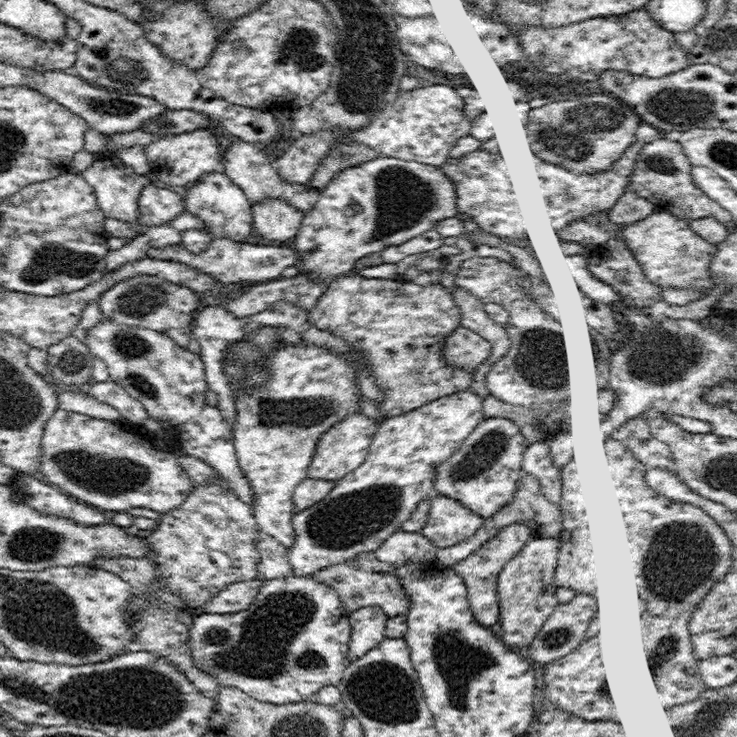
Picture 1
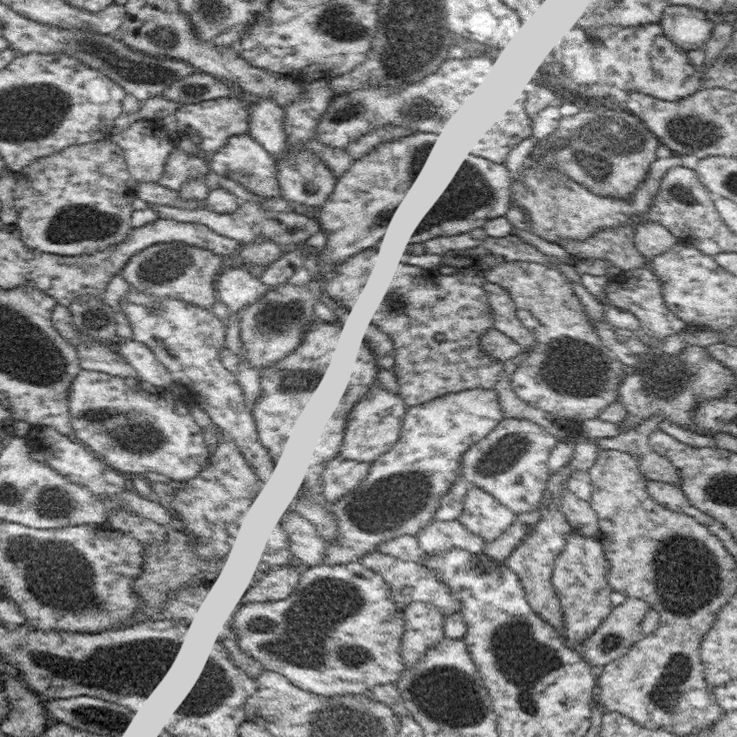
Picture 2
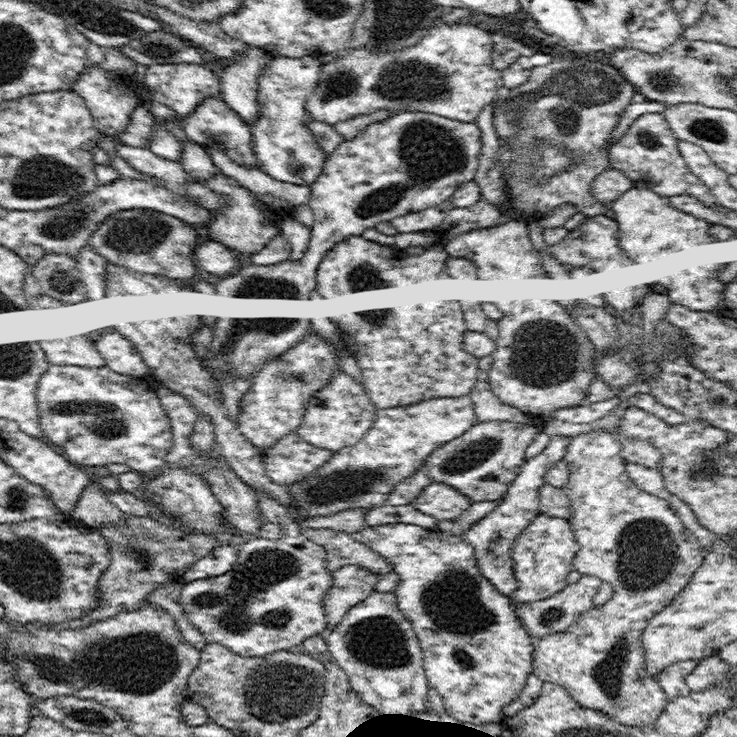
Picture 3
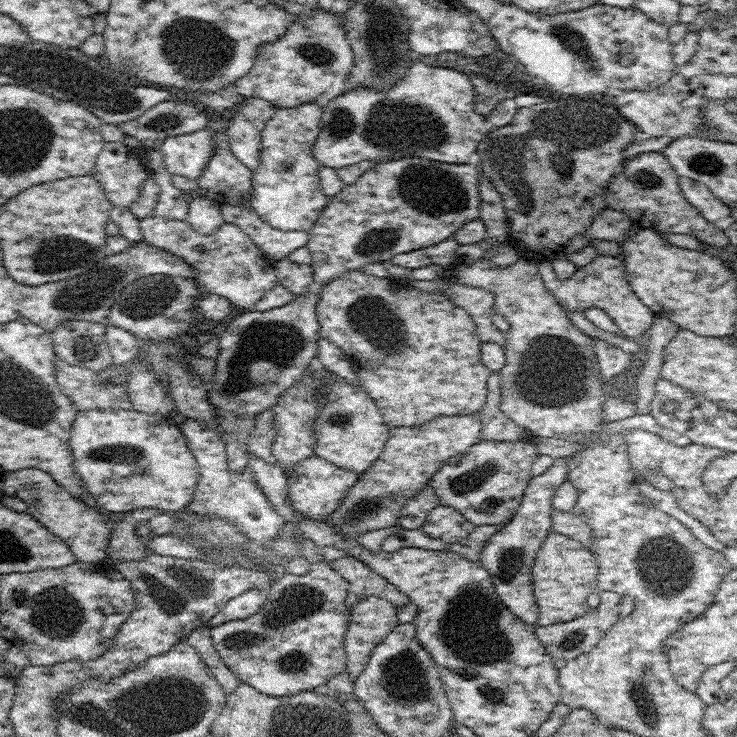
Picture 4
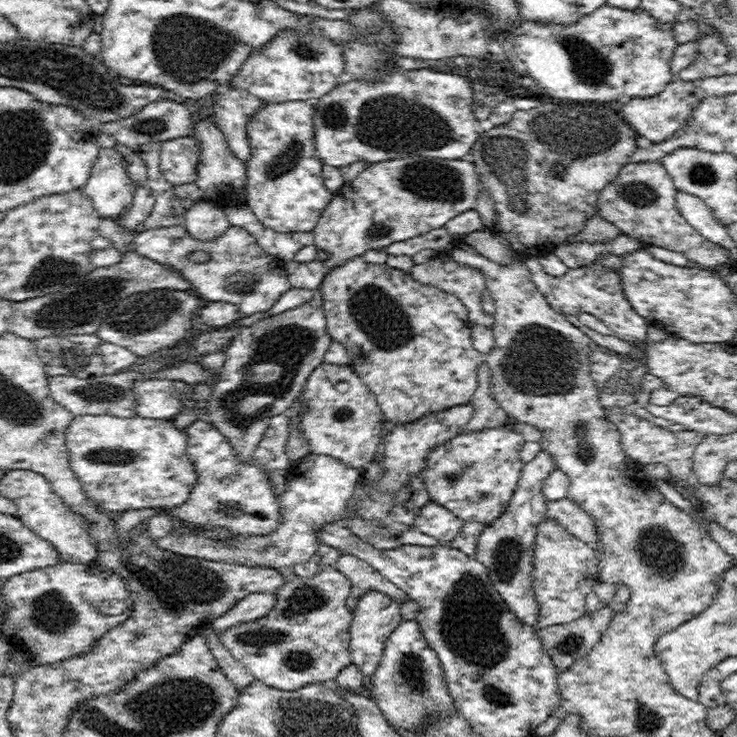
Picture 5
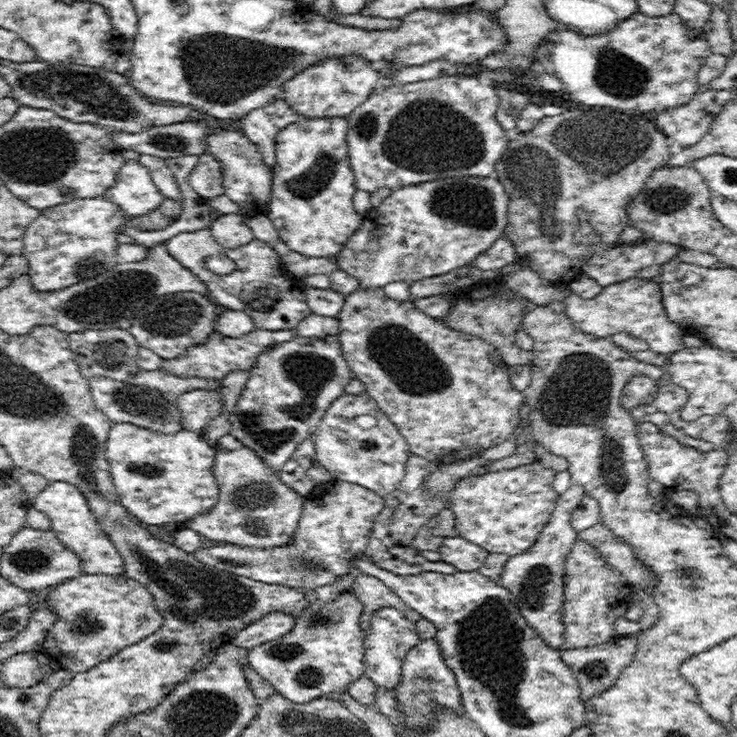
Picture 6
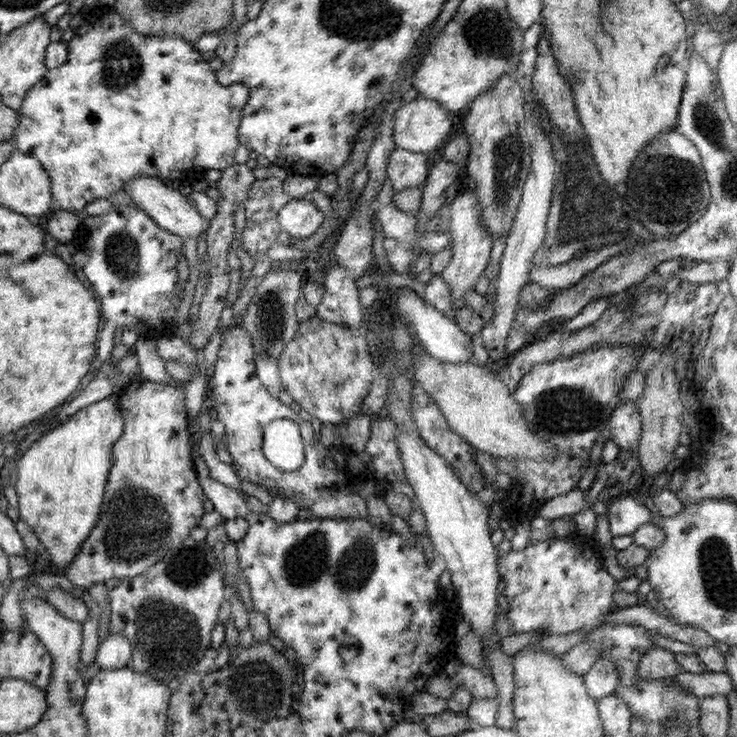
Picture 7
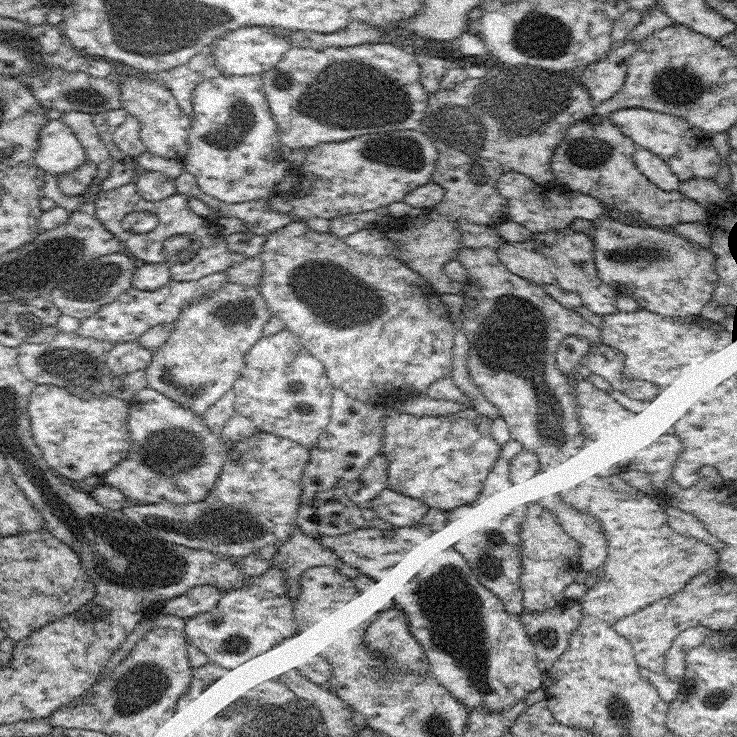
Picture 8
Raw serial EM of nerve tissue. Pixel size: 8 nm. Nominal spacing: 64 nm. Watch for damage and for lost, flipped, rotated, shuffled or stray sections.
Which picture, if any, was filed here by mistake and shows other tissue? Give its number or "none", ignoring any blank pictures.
7

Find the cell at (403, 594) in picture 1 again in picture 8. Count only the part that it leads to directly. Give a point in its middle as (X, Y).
(301, 552)

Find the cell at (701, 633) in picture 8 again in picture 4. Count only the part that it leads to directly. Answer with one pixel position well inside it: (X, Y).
(709, 689)

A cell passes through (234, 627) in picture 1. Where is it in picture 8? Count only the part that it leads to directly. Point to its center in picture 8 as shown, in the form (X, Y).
(249, 622)

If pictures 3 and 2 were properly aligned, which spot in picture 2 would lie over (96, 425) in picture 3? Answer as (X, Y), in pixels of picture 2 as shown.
(131, 433)

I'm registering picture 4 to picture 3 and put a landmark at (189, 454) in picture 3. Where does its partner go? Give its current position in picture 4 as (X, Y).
(220, 489)

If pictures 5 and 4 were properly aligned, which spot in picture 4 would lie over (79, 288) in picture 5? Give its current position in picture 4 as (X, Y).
(89, 271)

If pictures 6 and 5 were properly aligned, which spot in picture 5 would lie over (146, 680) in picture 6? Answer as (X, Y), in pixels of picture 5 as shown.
(119, 670)

